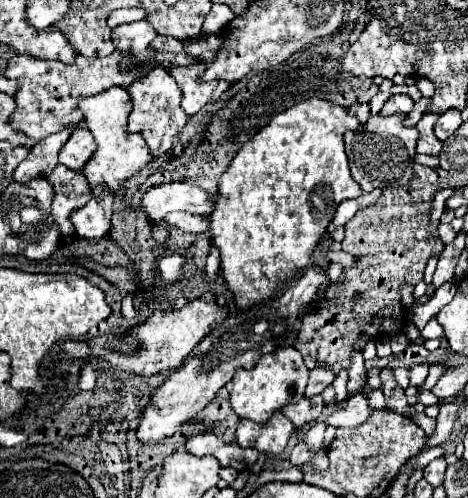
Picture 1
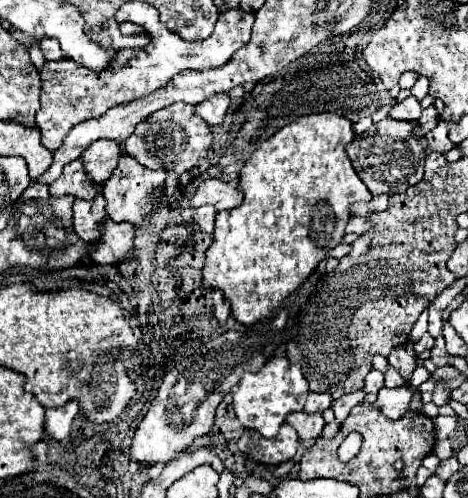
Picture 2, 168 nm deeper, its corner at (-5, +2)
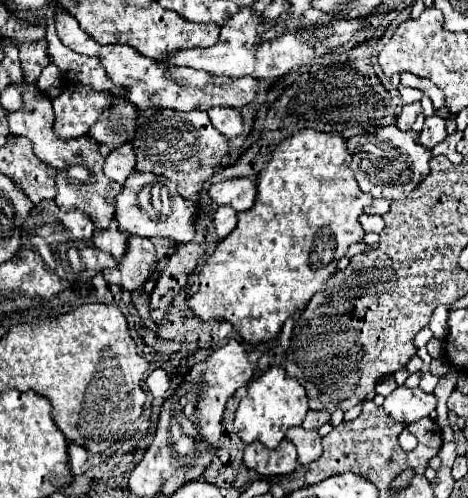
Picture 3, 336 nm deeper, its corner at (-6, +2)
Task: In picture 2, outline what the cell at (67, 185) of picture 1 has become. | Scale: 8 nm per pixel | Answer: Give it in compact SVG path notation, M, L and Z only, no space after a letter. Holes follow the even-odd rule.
M99 195L93 201L77 199L73 205L73 227L75 233L85 243L97 243L99 241L99 227L109 215L105 213L105 197Z

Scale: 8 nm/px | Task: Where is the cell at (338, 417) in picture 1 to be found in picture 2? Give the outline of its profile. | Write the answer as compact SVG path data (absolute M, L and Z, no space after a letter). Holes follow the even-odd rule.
M383 387L377 395L375 405L389 419L401 419L401 417L405 417L405 413L409 413L411 399L413 399L413 391L409 391L407 387L395 387L395 389Z

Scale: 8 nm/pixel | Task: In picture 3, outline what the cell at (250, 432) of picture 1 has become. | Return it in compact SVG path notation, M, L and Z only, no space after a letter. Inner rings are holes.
M282 439L278 449L266 449L262 443L248 443L244 449L244 465L256 469L260 475L286 475L296 467L294 443Z

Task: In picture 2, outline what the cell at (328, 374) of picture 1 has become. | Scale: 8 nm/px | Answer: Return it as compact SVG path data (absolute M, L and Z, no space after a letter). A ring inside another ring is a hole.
M309 393L307 397L307 405L305 405L305 411L307 413L323 413L325 409L331 407L331 397L327 397L327 393Z

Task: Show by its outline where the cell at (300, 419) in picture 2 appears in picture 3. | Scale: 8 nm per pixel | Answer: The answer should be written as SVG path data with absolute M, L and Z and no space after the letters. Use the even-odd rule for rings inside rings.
M290 427L286 431L286 437L296 445L298 449L298 461L300 465L308 467L310 461L318 459L322 453L320 447L320 435L316 429L304 429L304 427Z

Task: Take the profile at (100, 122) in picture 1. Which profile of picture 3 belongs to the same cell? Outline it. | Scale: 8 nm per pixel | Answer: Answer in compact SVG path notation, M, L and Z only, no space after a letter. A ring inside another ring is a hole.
M132 171L122 191L116 195L118 229L140 237L168 237L176 243L188 243L194 237L194 213L196 205L184 201L172 181L154 173Z

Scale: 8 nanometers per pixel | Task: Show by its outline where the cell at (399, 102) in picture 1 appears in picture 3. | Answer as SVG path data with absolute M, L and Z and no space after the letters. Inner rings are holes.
M418 101L410 103L410 105L404 105L402 113L396 117L396 125L404 131L408 131L408 129L420 131L422 123L424 123L424 113L422 113L422 107L420 107Z

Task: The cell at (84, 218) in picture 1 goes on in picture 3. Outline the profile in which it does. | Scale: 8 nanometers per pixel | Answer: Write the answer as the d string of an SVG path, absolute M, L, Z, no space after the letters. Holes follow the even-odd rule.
M130 235L126 243L126 253L118 261L118 267L104 269L102 275L106 283L116 283L122 289L136 291L150 277L152 267L156 263L154 259L156 259L156 251L150 239Z

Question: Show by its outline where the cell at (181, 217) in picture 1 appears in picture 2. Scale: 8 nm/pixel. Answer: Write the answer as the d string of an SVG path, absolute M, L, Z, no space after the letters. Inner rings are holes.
M199 207L197 213L195 213L195 223L199 225L199 229L203 233L213 233L213 225L215 225L215 215L217 215L217 209L213 207Z

